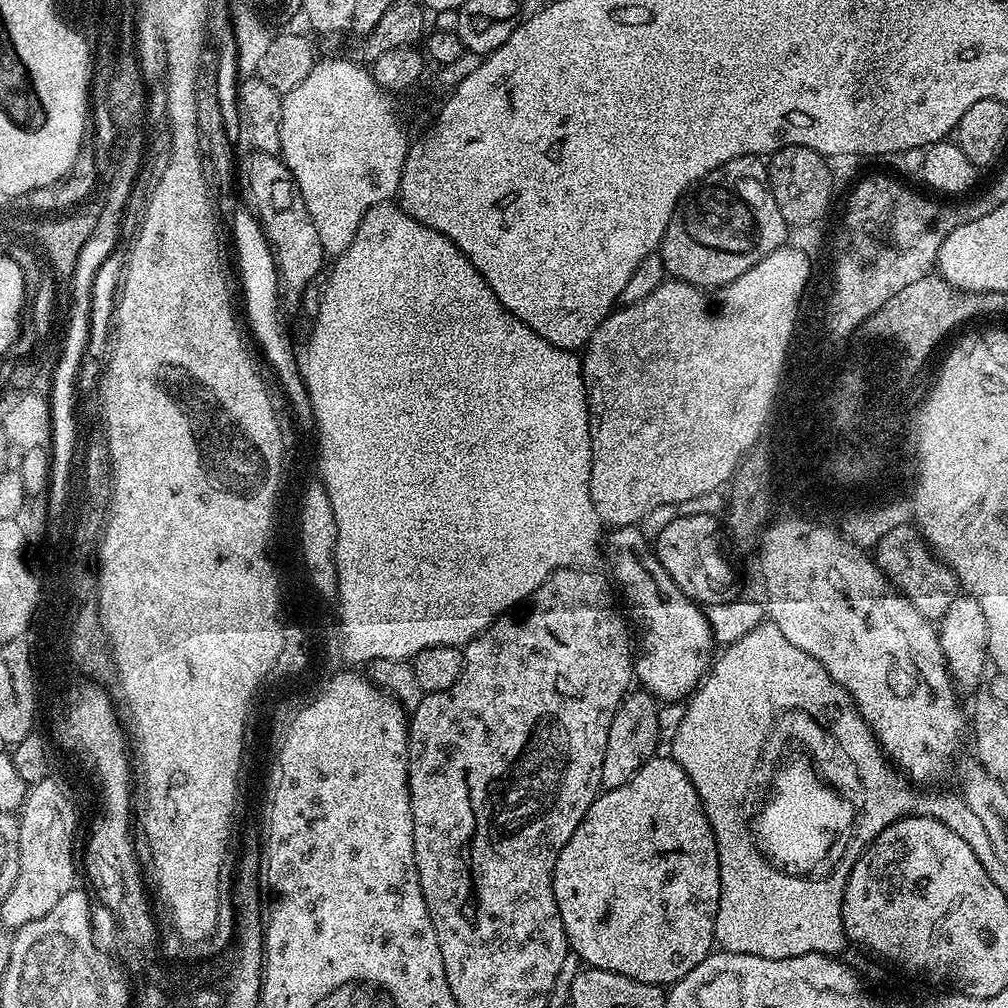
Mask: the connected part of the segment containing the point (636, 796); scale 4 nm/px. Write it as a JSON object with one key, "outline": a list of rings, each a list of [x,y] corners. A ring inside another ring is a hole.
{"outline":[[[660,754],[647,760],[634,774],[634,778],[626,782],[626,786],[601,791],[590,806],[588,815],[578,826],[578,830],[570,834],[570,842],[562,846],[562,854],[558,854],[558,862],[554,866],[552,885],[562,918],[562,926],[568,935],[568,947],[575,955],[577,952],[585,960],[583,963],[587,967],[610,970],[614,974],[622,974],[638,982],[671,986],[678,983],[686,974],[690,974],[690,970],[694,970],[694,966],[702,963],[713,951],[716,938],[716,915],[720,905],[720,863],[712,826],[708,823],[708,816],[704,812],[704,805],[700,802],[696,787],[690,782],[690,778],[684,773],[678,761],[667,755],[664,756]]]}

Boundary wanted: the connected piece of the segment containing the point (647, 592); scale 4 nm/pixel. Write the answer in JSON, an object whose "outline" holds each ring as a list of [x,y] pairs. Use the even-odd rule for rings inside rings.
{"outline":[[[639,527],[611,529],[606,536],[606,560],[607,556],[607,571],[622,600],[624,595],[628,603],[631,623],[640,627],[638,651],[634,656],[635,679],[644,683],[641,684],[643,691],[660,702],[680,702],[691,697],[714,660],[714,633],[705,609],[666,574],[653,545],[641,534]]]}

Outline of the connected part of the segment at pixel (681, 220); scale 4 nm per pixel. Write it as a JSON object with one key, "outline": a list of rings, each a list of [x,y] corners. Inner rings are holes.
{"outline":[[[739,156],[722,166],[718,166],[710,174],[703,176],[697,184],[692,185],[684,193],[684,197],[676,204],[674,214],[666,226],[664,238],[658,252],[664,258],[664,271],[669,277],[682,279],[688,284],[694,285],[695,288],[715,290],[724,287],[725,284],[734,282],[734,278],[746,274],[746,270],[750,270],[758,262],[762,262],[762,258],[766,258],[766,254],[785,247],[787,240],[784,239],[787,238],[788,232],[790,232],[790,226],[782,218],[782,210],[778,210],[778,202],[774,202],[774,194],[770,194],[770,190],[768,189],[768,169],[765,161],[758,156]]]}

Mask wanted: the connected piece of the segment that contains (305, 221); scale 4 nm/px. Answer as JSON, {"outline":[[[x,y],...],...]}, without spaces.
{"outline":[[[249,151],[244,164],[244,184],[252,199],[251,211],[264,230],[279,276],[279,295],[285,309],[294,309],[301,303],[301,296],[311,280],[320,276],[320,267],[326,264],[322,242],[310,222],[310,210],[302,202],[302,194],[279,155],[271,156],[265,152]]]}

